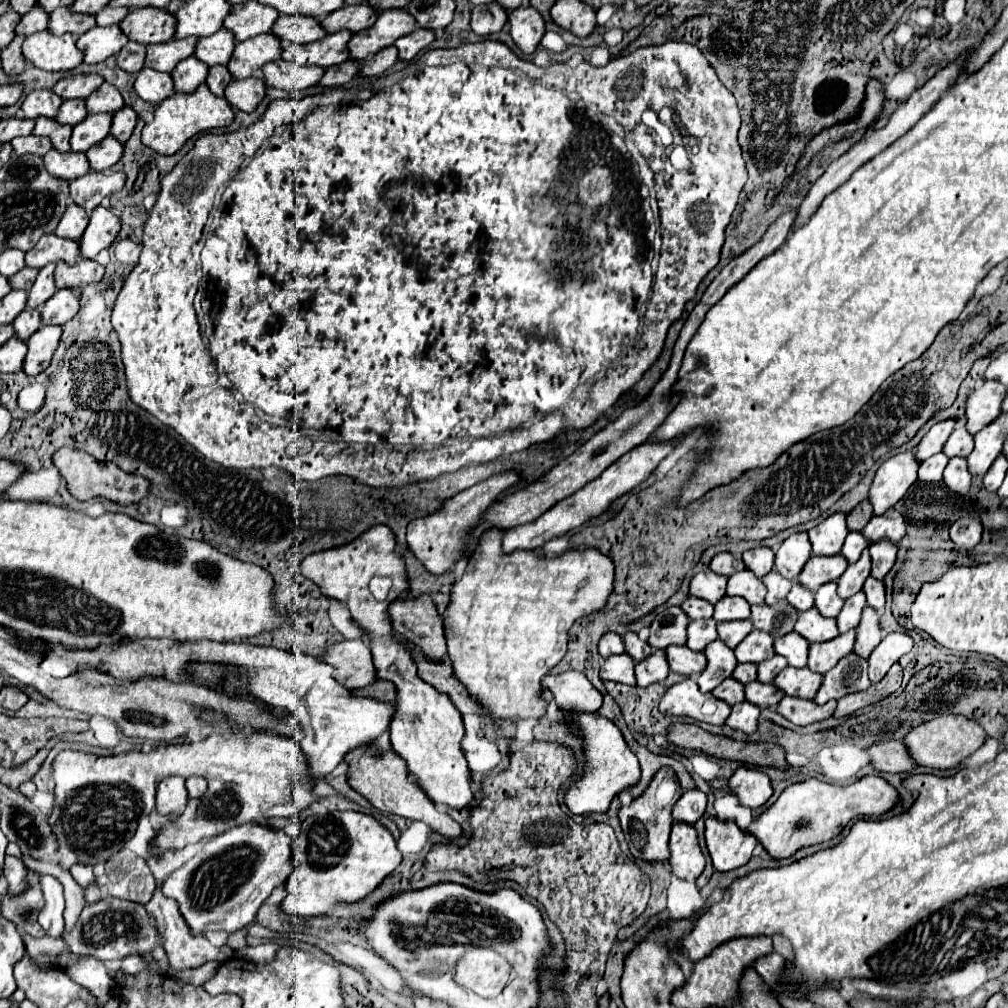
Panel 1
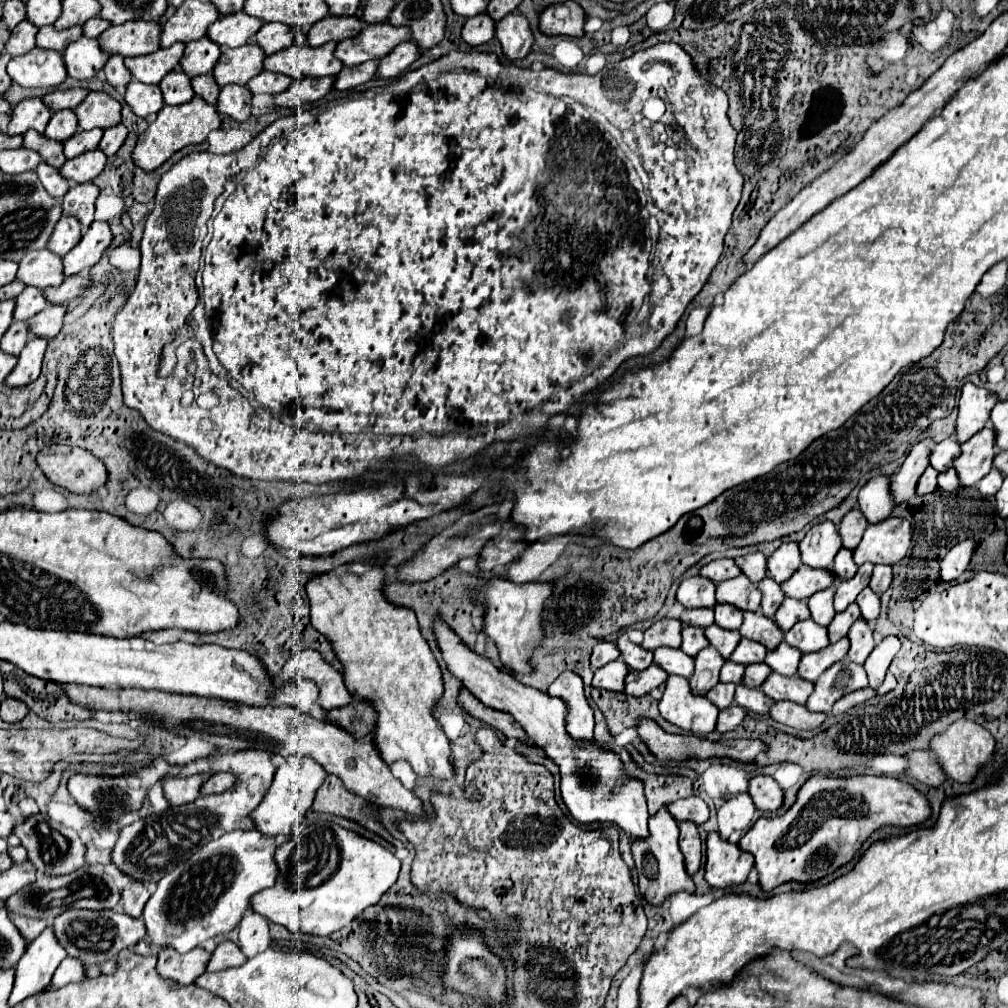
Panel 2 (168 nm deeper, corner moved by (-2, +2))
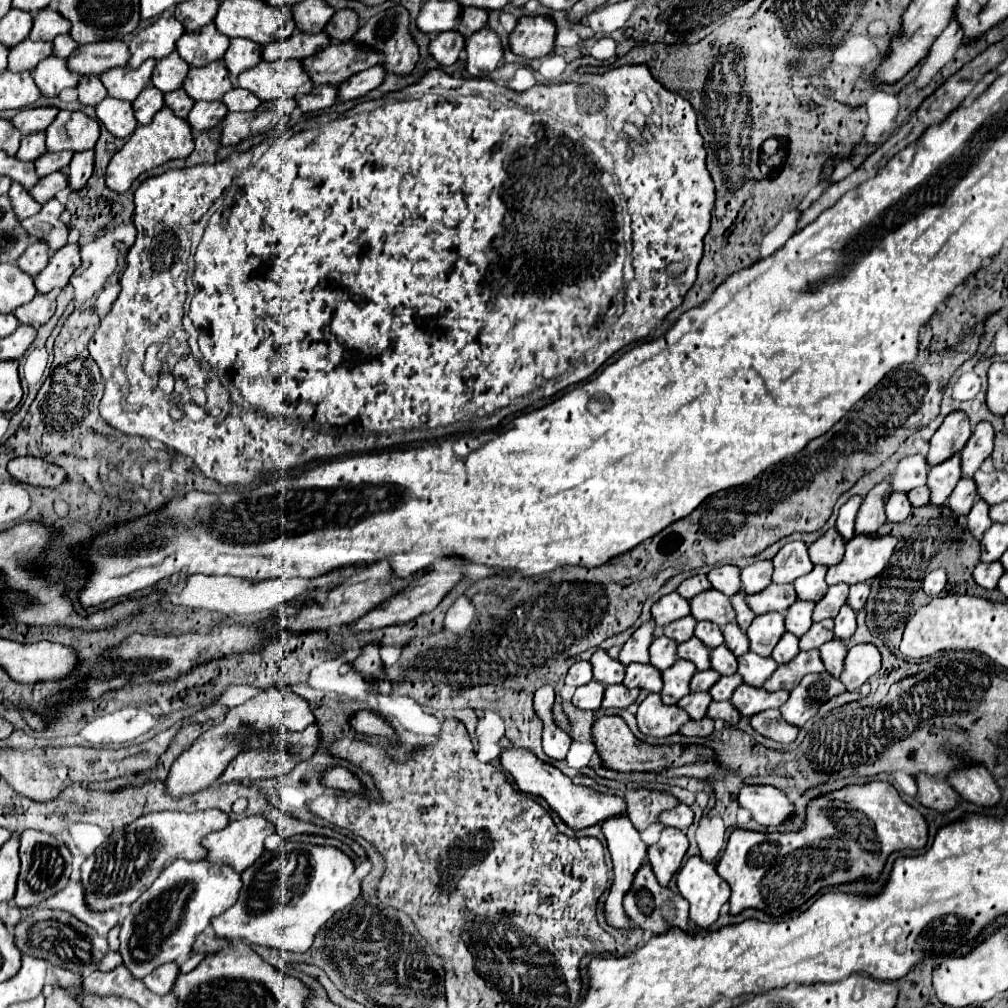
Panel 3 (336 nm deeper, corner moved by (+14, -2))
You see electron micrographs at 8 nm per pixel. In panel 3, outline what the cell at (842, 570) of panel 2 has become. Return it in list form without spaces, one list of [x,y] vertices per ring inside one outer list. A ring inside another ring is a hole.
[[[816,565],[808,575],[800,577],[794,581],[798,599],[804,601],[820,601],[824,597],[824,593],[828,591],[828,583],[826,583],[826,571],[824,565]]]

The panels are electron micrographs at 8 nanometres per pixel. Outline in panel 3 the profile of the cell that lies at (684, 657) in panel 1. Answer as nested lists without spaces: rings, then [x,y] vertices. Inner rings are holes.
[[[632,663],[626,667],[626,677],[624,677],[624,685],[626,687],[642,687],[648,691],[660,691],[662,677],[660,671],[654,669],[654,665],[650,663]]]

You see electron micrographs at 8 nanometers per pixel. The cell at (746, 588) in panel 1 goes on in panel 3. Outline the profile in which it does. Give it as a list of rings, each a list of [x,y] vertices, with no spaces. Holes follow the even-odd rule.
[[[708,589],[704,593],[698,593],[690,599],[692,617],[698,621],[712,621],[716,625],[726,625],[736,619],[736,611],[732,609],[732,603],[724,593],[718,589]]]

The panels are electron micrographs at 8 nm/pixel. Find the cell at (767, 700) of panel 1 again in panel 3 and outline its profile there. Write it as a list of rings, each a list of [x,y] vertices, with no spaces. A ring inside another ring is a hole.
[[[712,701],[706,715],[712,719],[722,719],[728,725],[736,725],[740,721],[740,713],[736,713],[736,707],[730,701]]]

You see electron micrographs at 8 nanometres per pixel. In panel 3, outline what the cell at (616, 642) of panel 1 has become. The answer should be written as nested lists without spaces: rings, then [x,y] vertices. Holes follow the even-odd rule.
[[[576,661],[568,675],[566,675],[566,685],[572,685],[572,687],[578,687],[578,685],[584,685],[592,679],[592,665],[590,661]]]

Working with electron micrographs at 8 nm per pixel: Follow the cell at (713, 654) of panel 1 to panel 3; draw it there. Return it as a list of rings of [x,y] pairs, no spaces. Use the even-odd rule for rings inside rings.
[[[676,661],[670,669],[662,671],[664,677],[664,689],[660,691],[662,701],[666,705],[676,705],[684,695],[690,693],[688,689],[688,681],[694,677],[696,667],[692,665],[692,661]]]

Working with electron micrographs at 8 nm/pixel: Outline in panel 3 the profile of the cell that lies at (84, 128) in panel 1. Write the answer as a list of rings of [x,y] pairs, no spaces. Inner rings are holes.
[[[60,151],[60,153],[44,153],[44,155],[40,155],[40,157],[34,161],[36,171],[40,173],[40,177],[46,177],[46,175],[52,173],[52,171],[58,171],[58,169],[68,167],[72,155],[74,155],[74,153],[68,153],[68,151]]]

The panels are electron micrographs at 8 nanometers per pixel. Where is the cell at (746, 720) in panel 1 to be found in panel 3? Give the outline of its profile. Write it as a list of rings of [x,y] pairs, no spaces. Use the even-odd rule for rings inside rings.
[[[704,717],[700,721],[688,721],[688,725],[682,725],[680,733],[686,737],[708,737],[714,733],[714,721],[710,717]]]

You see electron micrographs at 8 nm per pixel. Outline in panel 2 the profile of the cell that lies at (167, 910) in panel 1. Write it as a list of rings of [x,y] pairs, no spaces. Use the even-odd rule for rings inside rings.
[[[196,947],[188,953],[176,953],[174,949],[160,949],[158,953],[158,973],[162,979],[174,985],[192,985],[210,961],[210,953]]]

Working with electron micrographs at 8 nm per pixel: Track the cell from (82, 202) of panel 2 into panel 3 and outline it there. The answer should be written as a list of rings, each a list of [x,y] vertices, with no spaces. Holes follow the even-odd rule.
[[[56,197],[42,205],[42,211],[24,219],[26,231],[36,237],[44,239],[50,245],[50,251],[58,251],[68,243],[68,225],[60,221],[60,215],[66,211],[66,205],[60,203]]]

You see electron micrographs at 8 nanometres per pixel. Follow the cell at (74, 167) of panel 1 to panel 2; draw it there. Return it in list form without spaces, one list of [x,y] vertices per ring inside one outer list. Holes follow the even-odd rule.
[[[40,163],[36,167],[36,173],[38,173],[38,179],[40,179],[42,187],[48,191],[48,195],[52,195],[56,199],[64,197],[64,193],[70,189],[70,181],[64,181],[64,177],[60,177],[60,171],[52,169],[50,165]]]

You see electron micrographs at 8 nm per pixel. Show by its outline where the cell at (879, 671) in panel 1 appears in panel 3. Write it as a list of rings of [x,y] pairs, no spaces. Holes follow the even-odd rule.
[[[872,643],[854,645],[844,663],[844,673],[840,675],[840,681],[846,685],[848,691],[856,691],[860,685],[864,685],[874,673],[880,669],[880,651]]]

